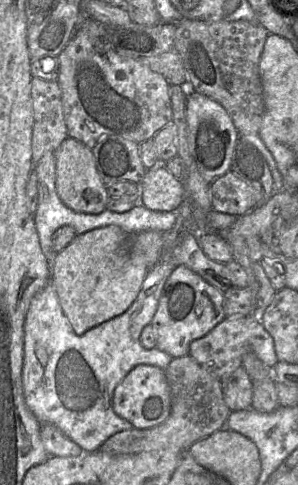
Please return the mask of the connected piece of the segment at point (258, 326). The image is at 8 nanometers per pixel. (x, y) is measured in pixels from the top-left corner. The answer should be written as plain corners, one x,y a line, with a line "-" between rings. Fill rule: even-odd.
255,310
248,316
226,317
204,337
192,341
188,355
213,376
222,379
242,366
243,356
248,351
252,351
271,370
278,362
273,338
260,322
259,311

